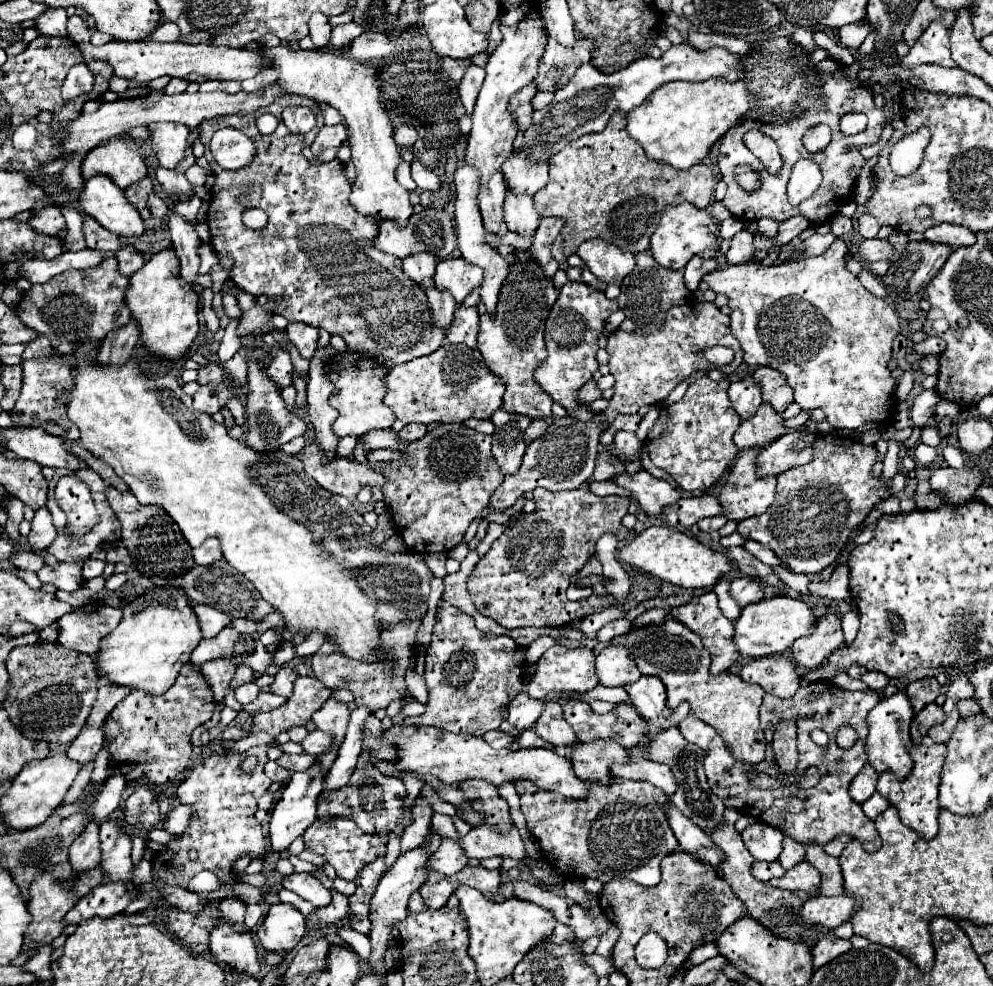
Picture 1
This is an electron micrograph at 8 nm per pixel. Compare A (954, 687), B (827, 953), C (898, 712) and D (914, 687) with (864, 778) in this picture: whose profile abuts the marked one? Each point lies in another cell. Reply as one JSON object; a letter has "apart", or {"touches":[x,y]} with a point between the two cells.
{"A":"apart","B":"apart","C":{"touches":[873,767]},"D":"apart"}

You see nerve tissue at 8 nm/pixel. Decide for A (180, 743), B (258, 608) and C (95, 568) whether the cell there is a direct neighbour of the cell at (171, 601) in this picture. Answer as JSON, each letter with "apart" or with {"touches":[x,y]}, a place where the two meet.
{"A":{"touches":[164,691]},"B":{"touches":[184,591]},"C":"apart"}

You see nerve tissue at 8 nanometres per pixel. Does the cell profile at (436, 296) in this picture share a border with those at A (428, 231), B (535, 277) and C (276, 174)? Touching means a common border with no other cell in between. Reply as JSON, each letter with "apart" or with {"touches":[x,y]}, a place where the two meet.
{"A":"apart","B":"apart","C":{"touches":[432,311]}}

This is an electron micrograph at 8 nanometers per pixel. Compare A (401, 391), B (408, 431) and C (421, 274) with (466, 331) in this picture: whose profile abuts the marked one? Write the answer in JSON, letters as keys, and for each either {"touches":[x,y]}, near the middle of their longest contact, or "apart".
{"A":{"touches":[460,343]},"B":"apart","C":"apart"}

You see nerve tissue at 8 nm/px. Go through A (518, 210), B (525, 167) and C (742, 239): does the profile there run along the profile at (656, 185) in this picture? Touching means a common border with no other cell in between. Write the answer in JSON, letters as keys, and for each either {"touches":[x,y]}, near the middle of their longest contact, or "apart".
{"A":{"touches":[535,206]},"B":{"touches":[546,181]},"C":"apart"}

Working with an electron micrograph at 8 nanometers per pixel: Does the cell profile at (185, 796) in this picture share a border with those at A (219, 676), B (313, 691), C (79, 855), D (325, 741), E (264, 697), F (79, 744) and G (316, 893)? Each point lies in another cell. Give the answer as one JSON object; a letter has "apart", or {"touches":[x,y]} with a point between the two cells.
{"A":"apart","B":{"touches":[249,748]},"C":"apart","D":"apart","E":"apart","F":"apart","G":"apart"}

